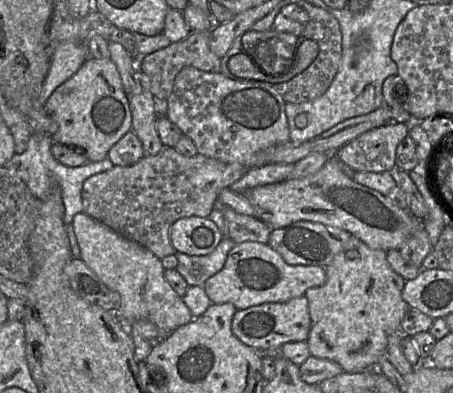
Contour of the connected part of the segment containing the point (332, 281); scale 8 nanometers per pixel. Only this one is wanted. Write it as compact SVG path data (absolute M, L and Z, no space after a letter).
M351 236L343 249L333 258L331 263L325 268L327 280L323 286L308 289L304 296L308 300L309 315L311 319L311 328L309 336L305 341L308 345L310 355L316 358L327 359L338 363L344 372L357 372L371 367L377 367L379 361L386 353L389 335L400 327L401 321L406 312L410 309L409 305L402 299L402 290L406 280L394 272L386 259L387 251L380 249L371 249L358 238Z

